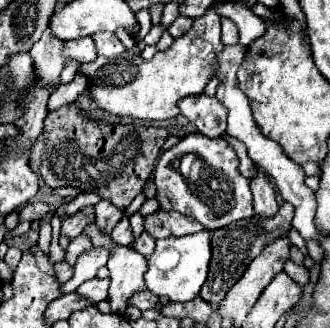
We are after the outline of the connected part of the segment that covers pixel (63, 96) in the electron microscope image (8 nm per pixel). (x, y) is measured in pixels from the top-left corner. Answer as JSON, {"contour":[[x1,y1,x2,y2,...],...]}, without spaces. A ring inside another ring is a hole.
{"contour":[[77,74,69,84,59,84,57,92,53,92,53,96,49,98,49,112,75,102,87,88,89,88,89,80,85,80,85,76,81,74]]}

